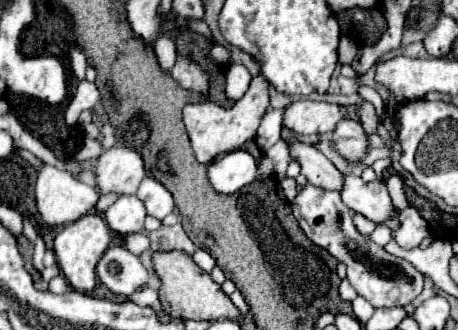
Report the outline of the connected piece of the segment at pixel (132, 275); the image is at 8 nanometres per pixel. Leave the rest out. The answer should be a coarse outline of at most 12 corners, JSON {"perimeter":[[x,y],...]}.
{"perimeter":[[109,247],[95,273],[127,297],[149,277],[139,257]]}

